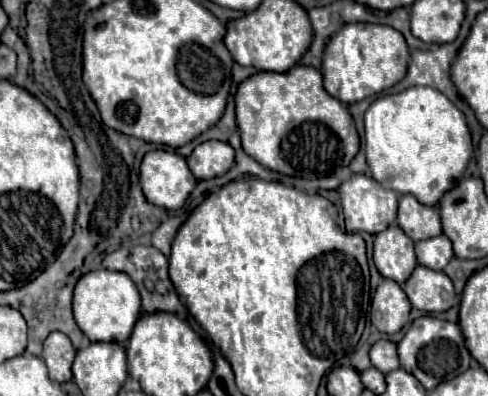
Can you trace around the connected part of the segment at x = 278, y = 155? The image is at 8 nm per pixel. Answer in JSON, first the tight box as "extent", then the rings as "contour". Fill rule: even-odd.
{"extent":[235,66,359,178],"contour":[[[295,66],[285,74],[261,72],[245,80],[235,96],[237,126],[241,134],[243,150],[255,158],[261,166],[295,178],[323,178],[335,170],[349,166],[351,158],[359,150],[359,136],[347,104],[329,96],[323,88],[323,76],[317,68]]]}

